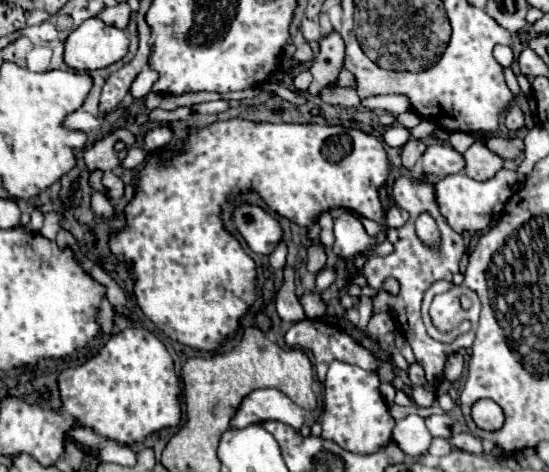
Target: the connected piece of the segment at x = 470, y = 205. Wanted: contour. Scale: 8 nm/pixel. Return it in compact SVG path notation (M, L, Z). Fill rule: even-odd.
M500 170L494 178L486 180L486 182L476 182L472 178L468 178L464 172L460 174L452 174L446 176L442 180L436 182L436 200L440 206L440 212L444 214L444 218L448 220L450 228L456 232L482 232L488 226L492 226L494 222L494 208L500 204L506 204L506 200L510 198L512 192L512 184L518 180L514 170Z

